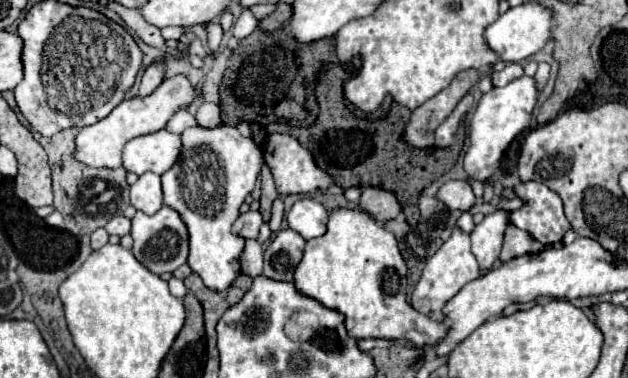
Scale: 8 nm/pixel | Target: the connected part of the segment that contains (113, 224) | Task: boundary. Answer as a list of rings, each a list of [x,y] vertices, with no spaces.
[[[115,215],[115,217],[105,225],[105,229],[107,229],[109,235],[119,235],[119,237],[123,237],[123,235],[129,233],[131,221],[129,221],[125,215]]]

